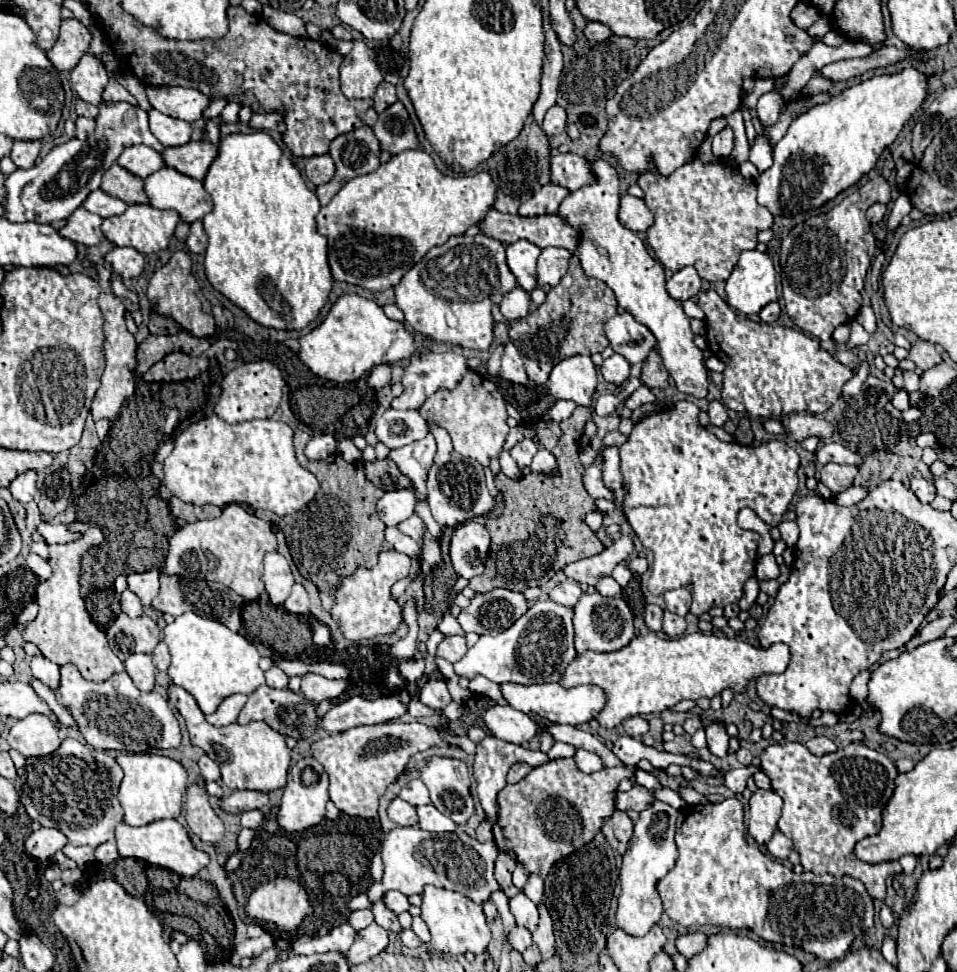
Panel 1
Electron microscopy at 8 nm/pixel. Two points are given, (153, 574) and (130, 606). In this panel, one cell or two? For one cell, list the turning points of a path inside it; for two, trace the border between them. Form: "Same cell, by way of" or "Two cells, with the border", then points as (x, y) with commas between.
Two cells, with the border (128, 589), (130, 589), (130, 591), (133, 591), (138, 596), (138, 599), (141, 601), (143, 607)

